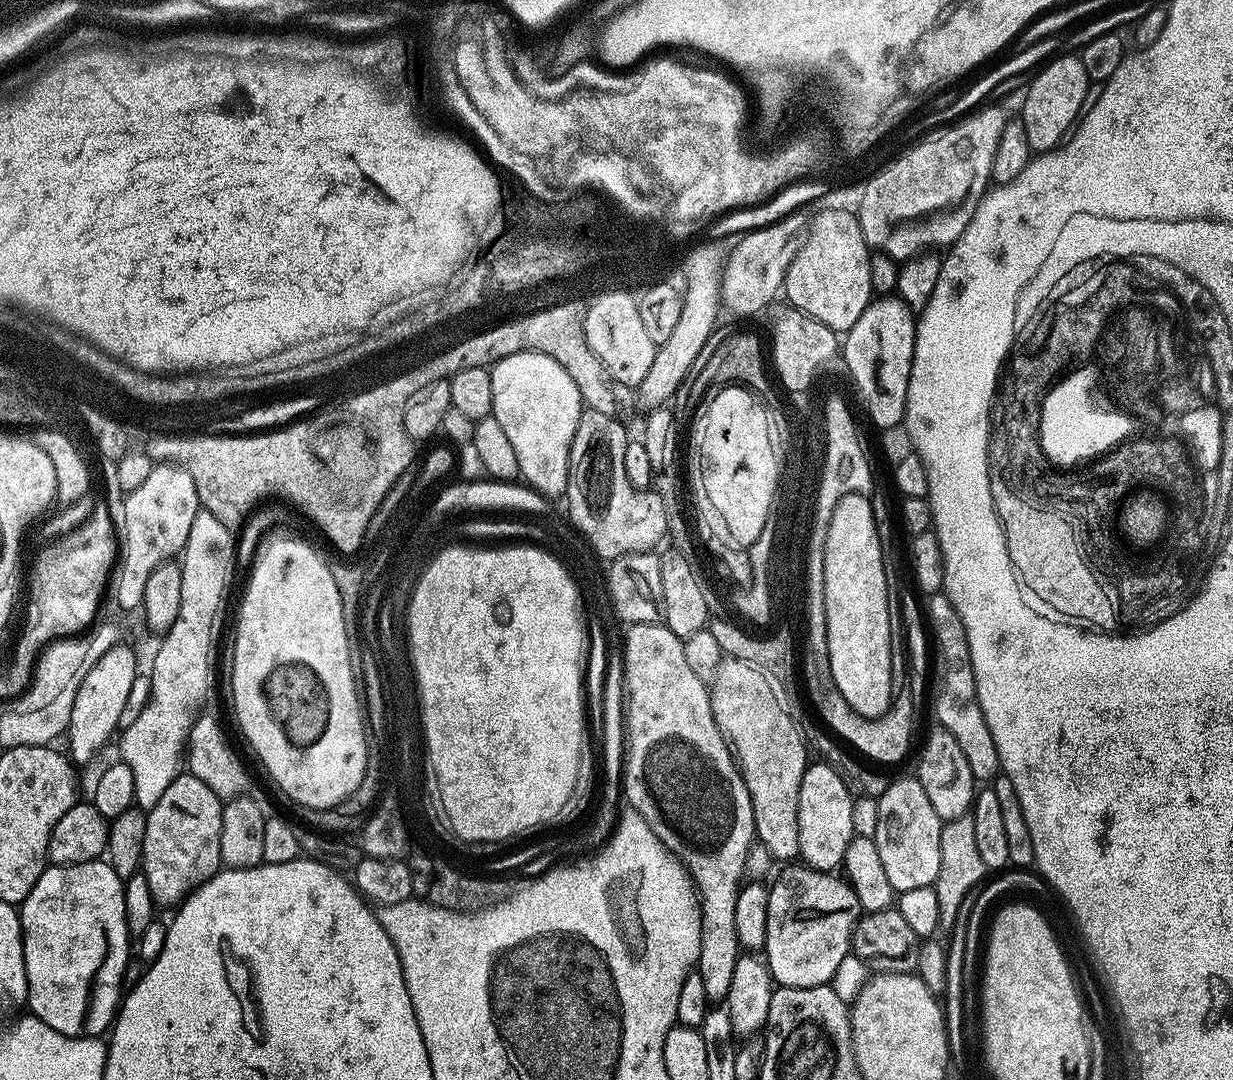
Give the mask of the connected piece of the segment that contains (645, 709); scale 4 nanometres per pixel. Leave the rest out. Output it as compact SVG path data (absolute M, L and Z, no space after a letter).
M663 622L659 624L634 624L627 631L628 633L624 636L624 688L628 691L628 700L626 696L626 711L623 713L623 727L626 729L626 751L623 753L622 796L625 801L629 800L632 803L629 805L633 811L644 817L644 821L654 830L656 837L683 862L697 887L701 899L700 925L702 931L700 933L700 957L696 960L695 971L700 973L702 987L706 990L708 1001L724 1002L727 998L727 991L730 990L730 982L733 981L736 960L742 955L742 949L734 930L734 906L736 905L736 896L742 887L740 874L746 870L748 854L756 840L752 799L746 790L744 773L741 772L740 765L736 763L736 757L732 755L732 749L729 748L727 740L724 739L714 722L714 714L708 697L709 685L700 680L698 674L694 674L694 670L690 670L690 666L686 662L683 639L672 633L667 624Z

